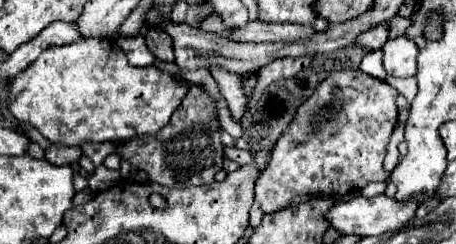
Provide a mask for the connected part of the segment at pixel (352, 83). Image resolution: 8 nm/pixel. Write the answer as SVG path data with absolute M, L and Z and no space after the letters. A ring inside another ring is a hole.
M341 70L329 74L313 96L299 106L295 120L287 126L283 136L277 140L269 166L259 174L255 186L255 200L263 214L273 214L277 210L289 208L295 196L319 196L319 198L339 198L349 192L361 190L369 182L389 180L389 172L383 170L383 160L391 132L397 124L397 90L387 82L377 80L361 70Z

